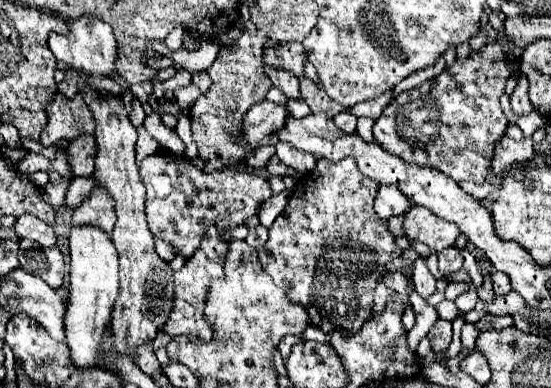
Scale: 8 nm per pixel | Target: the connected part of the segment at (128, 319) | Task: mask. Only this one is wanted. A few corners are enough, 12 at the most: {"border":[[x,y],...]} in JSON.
{"border":[[83,87],[97,123],[95,181],[115,199],[115,351],[151,343],[173,269],[145,221],[137,131],[119,95]]}

